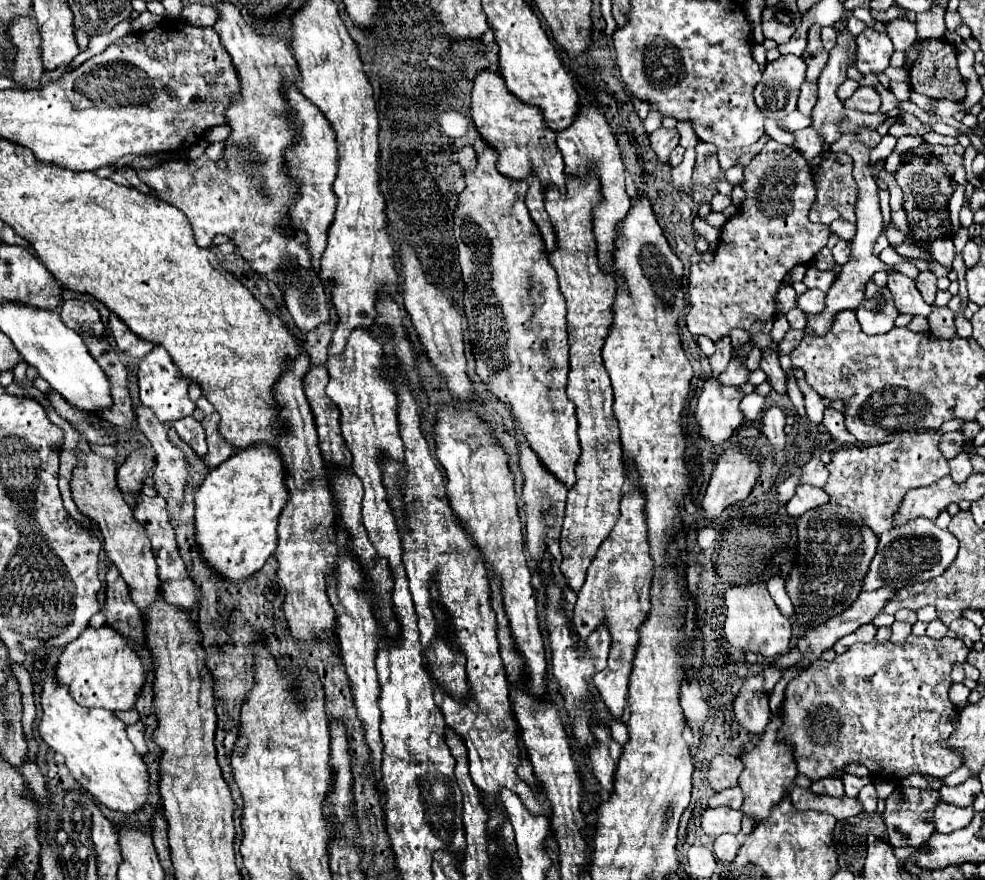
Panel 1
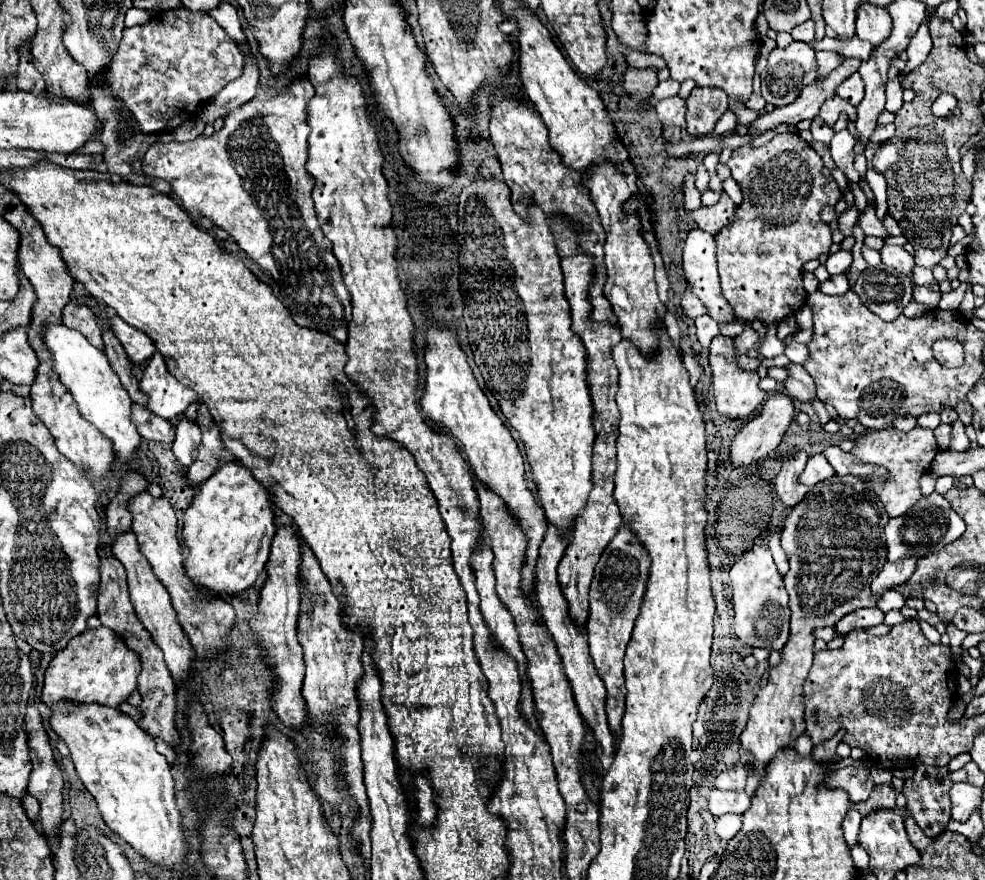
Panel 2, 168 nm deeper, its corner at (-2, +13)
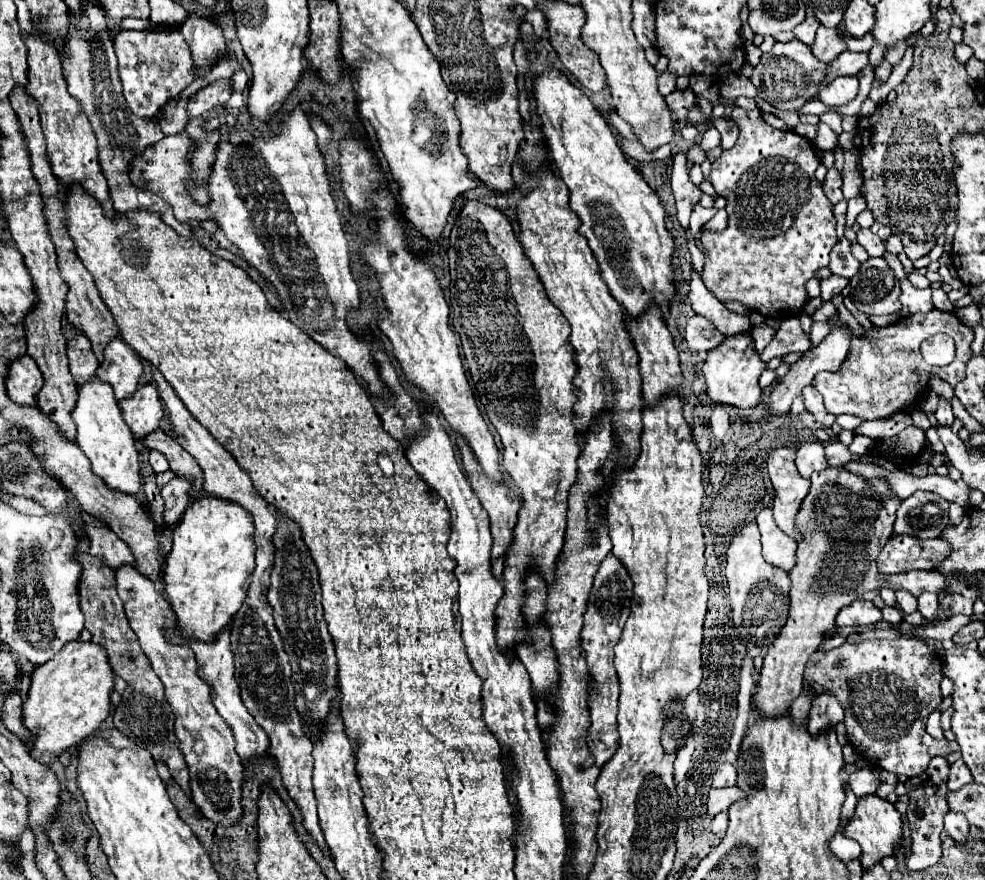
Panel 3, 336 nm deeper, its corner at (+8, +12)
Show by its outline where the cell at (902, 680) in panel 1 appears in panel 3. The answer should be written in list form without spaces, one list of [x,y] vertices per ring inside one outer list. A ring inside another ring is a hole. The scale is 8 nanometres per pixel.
[[[899,638],[899,640],[861,640],[857,644],[845,642],[839,648],[833,650],[819,650],[815,652],[805,668],[805,686],[813,688],[815,694],[819,692],[831,692],[837,696],[839,704],[845,710],[845,726],[849,742],[857,748],[863,760],[877,764],[877,768],[883,768],[887,772],[903,774],[907,778],[921,776],[931,758],[935,756],[947,756],[957,748],[957,742],[949,740],[935,740],[925,732],[927,716],[937,710],[937,704],[941,704],[943,696],[939,690],[939,684],[943,680],[941,674],[941,656],[931,652],[925,642],[915,638]]]

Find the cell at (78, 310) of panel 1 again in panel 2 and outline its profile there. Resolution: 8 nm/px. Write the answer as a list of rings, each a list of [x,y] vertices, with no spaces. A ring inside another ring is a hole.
[[[71,299],[63,307],[63,325],[77,329],[91,341],[91,345],[95,345],[97,349],[103,349],[103,331],[97,323],[97,315],[87,303]]]

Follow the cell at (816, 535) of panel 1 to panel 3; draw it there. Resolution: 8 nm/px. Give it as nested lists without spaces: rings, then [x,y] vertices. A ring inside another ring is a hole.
[[[829,466],[827,470],[811,476],[811,490],[797,514],[797,528],[801,530],[801,534],[805,534],[805,540],[799,542],[797,564],[789,572],[791,576],[789,620],[783,626],[781,634],[775,638],[775,642],[769,646],[757,688],[753,690],[753,708],[757,708],[761,714],[781,716],[789,710],[791,702],[799,696],[803,688],[805,664],[809,656],[817,652],[817,648],[825,642],[827,632],[835,628],[837,612],[843,606],[855,602],[857,596],[869,590],[881,588],[881,582],[889,578],[877,570],[877,556],[881,552],[881,546],[885,546],[885,542],[893,534],[893,522],[895,522],[895,512],[899,504],[901,504],[901,498],[895,496],[889,484],[881,478],[867,480],[859,474],[845,470],[843,466],[839,468]]]

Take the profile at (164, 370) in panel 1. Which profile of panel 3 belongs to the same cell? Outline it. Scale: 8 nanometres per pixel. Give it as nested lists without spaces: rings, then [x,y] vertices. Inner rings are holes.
[[[155,382],[141,386],[133,396],[121,400],[119,406],[125,422],[133,430],[135,440],[143,440],[159,428],[159,422],[163,418],[163,404]]]

